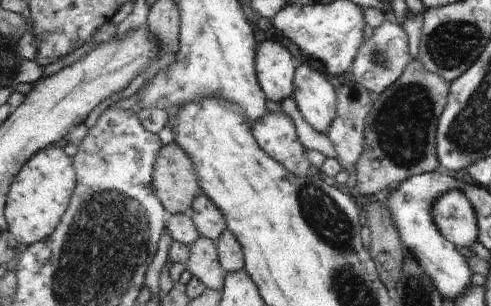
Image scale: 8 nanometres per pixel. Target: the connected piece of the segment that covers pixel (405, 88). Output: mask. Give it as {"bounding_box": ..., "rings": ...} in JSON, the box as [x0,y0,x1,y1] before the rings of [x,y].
{"bounding_box":[354,59,448,196],"rings":[[[410,59],[403,73],[372,102],[365,120],[365,151],[359,159],[354,193],[372,196],[414,175],[440,170],[435,153],[436,123],[445,107],[448,83]]]}

